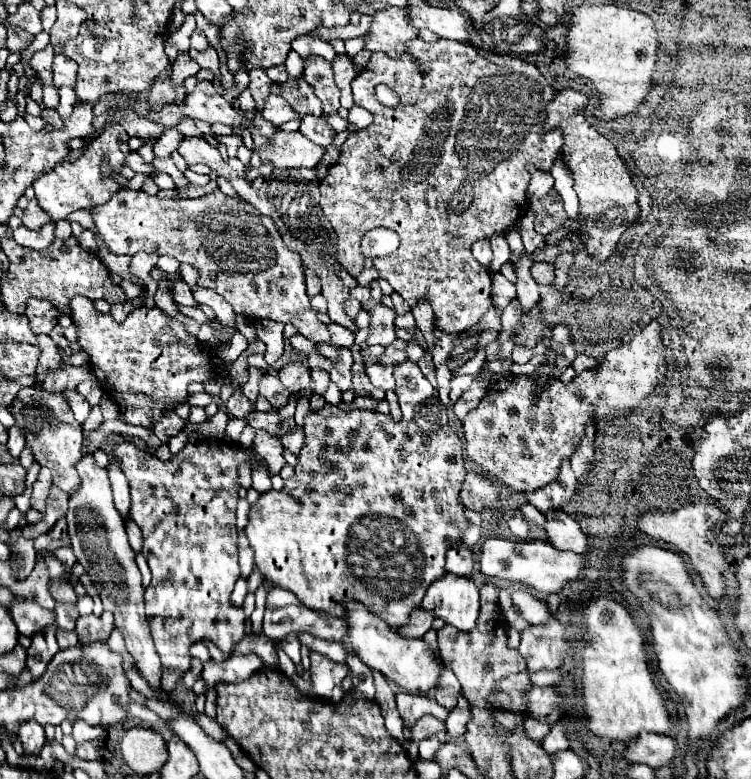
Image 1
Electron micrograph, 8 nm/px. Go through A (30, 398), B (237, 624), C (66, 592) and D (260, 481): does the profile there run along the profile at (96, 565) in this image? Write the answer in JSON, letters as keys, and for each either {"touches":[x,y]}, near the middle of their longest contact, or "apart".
{"A":{"touches":[77,475]},"B":{"touches":[152,639]},"C":"apart","D":"apart"}

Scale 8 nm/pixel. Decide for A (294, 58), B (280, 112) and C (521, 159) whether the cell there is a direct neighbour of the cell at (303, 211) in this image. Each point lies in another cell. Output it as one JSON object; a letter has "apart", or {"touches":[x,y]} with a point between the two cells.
{"A":"apart","B":"apart","C":{"touches":[334,232]}}

